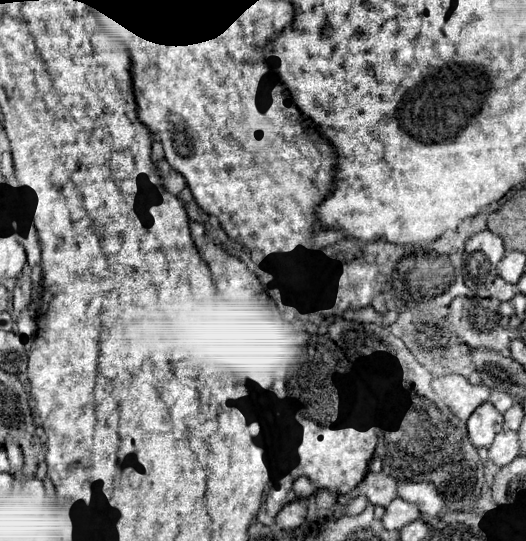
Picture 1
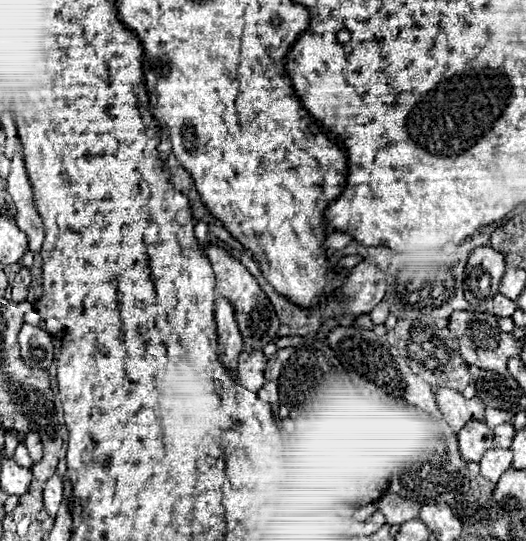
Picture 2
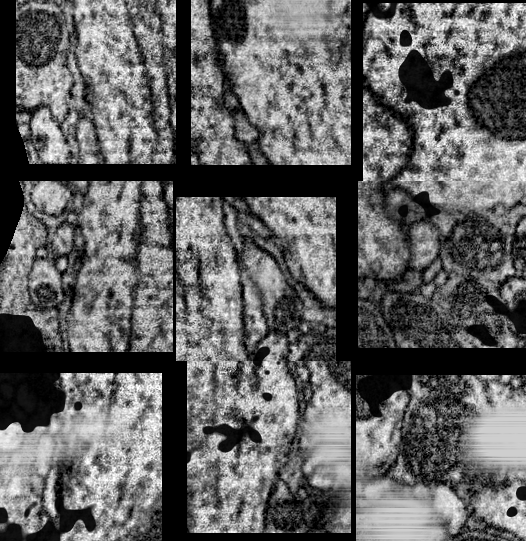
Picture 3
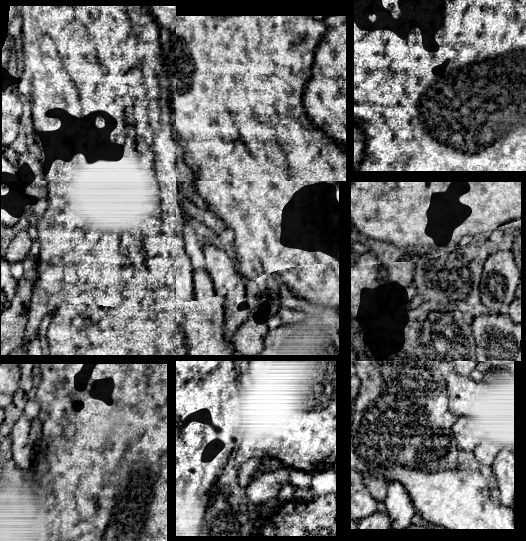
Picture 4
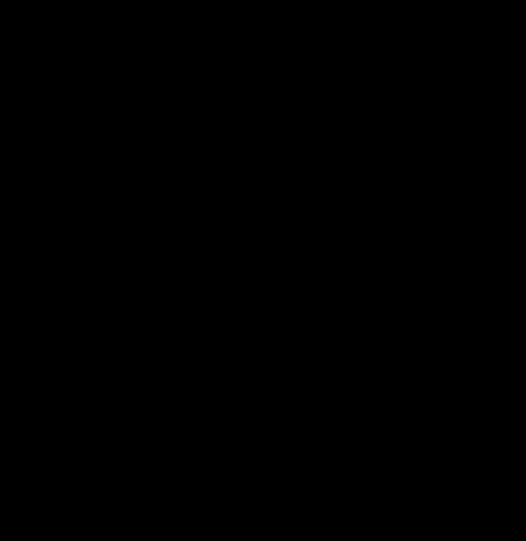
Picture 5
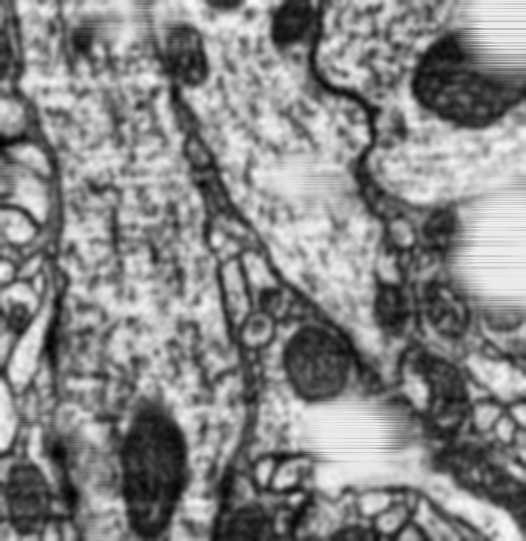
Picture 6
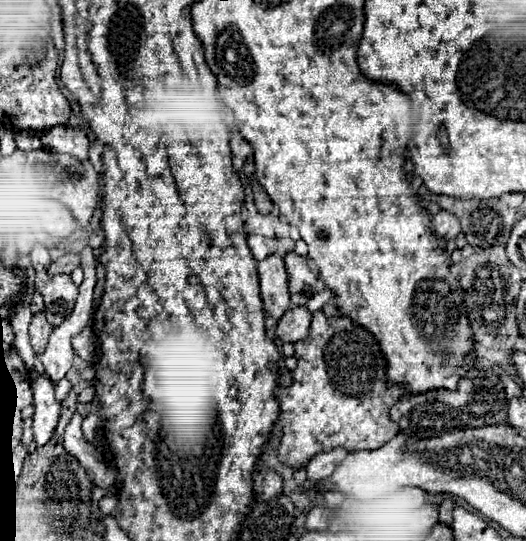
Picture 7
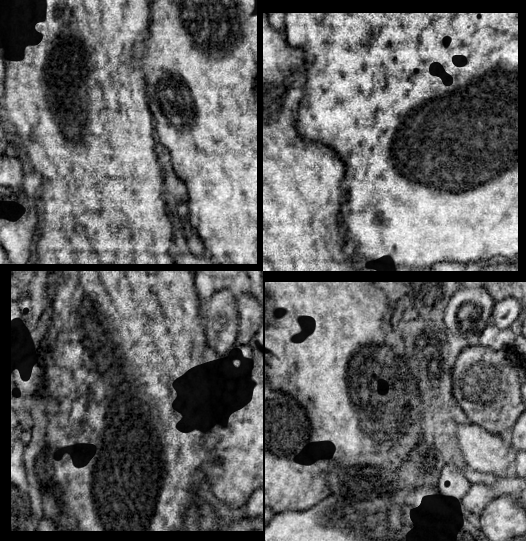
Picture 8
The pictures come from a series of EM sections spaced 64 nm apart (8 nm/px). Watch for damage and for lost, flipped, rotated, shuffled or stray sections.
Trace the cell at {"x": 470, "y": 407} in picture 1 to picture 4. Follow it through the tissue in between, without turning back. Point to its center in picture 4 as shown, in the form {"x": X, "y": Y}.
{"x": 468, "y": 399}

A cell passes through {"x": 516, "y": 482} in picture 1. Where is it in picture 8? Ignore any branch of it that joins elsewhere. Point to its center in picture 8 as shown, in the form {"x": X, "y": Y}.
{"x": 503, "y": 523}

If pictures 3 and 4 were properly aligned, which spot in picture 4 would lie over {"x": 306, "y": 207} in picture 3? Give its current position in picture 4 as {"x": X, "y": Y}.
{"x": 262, "y": 200}

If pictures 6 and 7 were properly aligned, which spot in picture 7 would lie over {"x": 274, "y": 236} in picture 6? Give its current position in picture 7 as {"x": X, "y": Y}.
{"x": 313, "y": 230}

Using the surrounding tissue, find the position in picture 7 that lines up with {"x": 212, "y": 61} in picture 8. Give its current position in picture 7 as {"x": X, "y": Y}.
{"x": 272, "y": 20}

